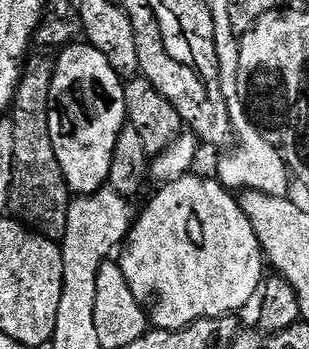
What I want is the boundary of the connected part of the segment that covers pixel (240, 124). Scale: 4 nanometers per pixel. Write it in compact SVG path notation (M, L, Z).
M214 16L215 23L215 47L217 48L217 66L219 67L219 83L229 102L229 117L233 121L235 130L235 146L237 150L229 153L217 165L216 180L220 181L226 189L230 191L259 191L272 197L286 196L290 191L291 169L281 158L281 153L272 145L265 141L265 137L260 128L249 119L246 110L242 105L240 95L237 93L237 76L239 75L240 43L238 34L235 32L235 21L232 16Z

